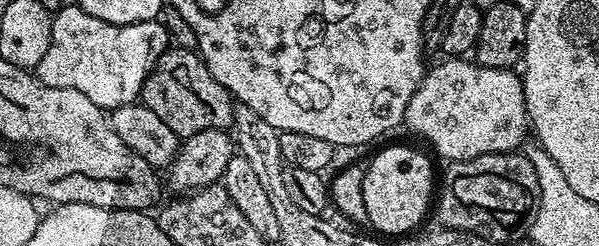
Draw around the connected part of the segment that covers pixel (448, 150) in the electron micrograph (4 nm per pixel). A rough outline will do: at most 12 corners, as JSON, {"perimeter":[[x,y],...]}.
{"perimeter":[[444,58],[404,124],[444,162],[529,135],[513,69]]}

